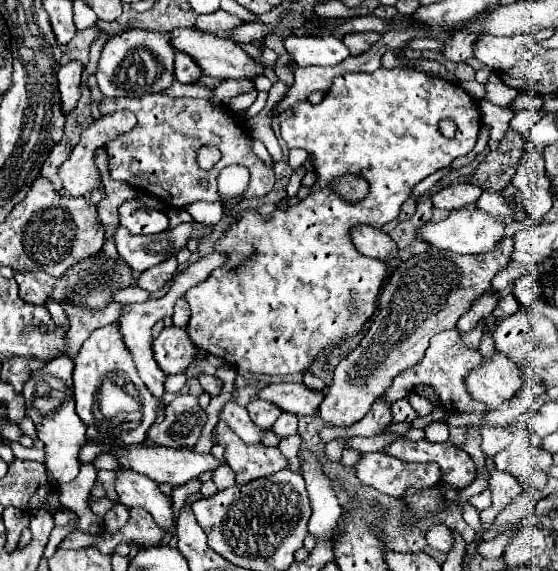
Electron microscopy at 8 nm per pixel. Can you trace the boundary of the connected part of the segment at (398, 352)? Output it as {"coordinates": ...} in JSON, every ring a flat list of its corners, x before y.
{"coordinates":[[507,238,501,240,497,252,461,256,455,252,429,248,427,252,401,262,379,298,379,312,373,318,369,332,335,368,333,384,327,388,325,400,319,408,323,422,343,428,359,422,381,392,385,392,389,382,425,356,429,340,439,332,453,330,457,320,469,312,473,302,491,290,491,280,509,266,511,254,513,238]]}

